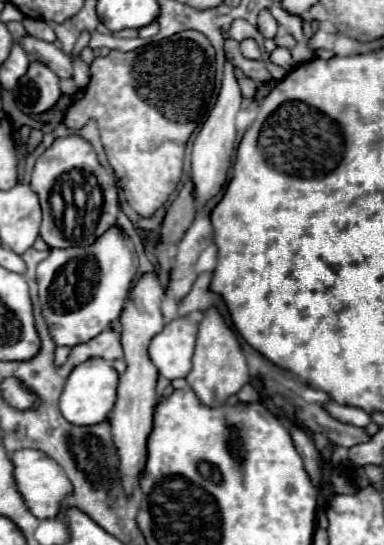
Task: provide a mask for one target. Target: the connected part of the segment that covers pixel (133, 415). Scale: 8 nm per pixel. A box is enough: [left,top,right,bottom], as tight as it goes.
[110,272,164,492]

